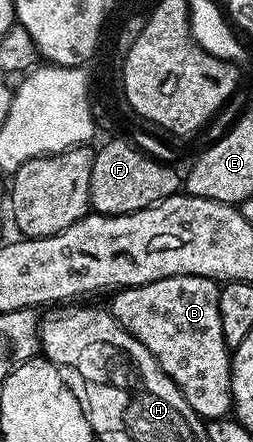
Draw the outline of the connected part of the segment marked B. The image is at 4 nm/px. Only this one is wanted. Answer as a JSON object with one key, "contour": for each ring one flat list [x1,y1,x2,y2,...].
{"contour":[[168,277,114,292,111,312,163,367,183,399,206,422,225,419,233,408,231,346,223,339,218,282,209,277]]}

